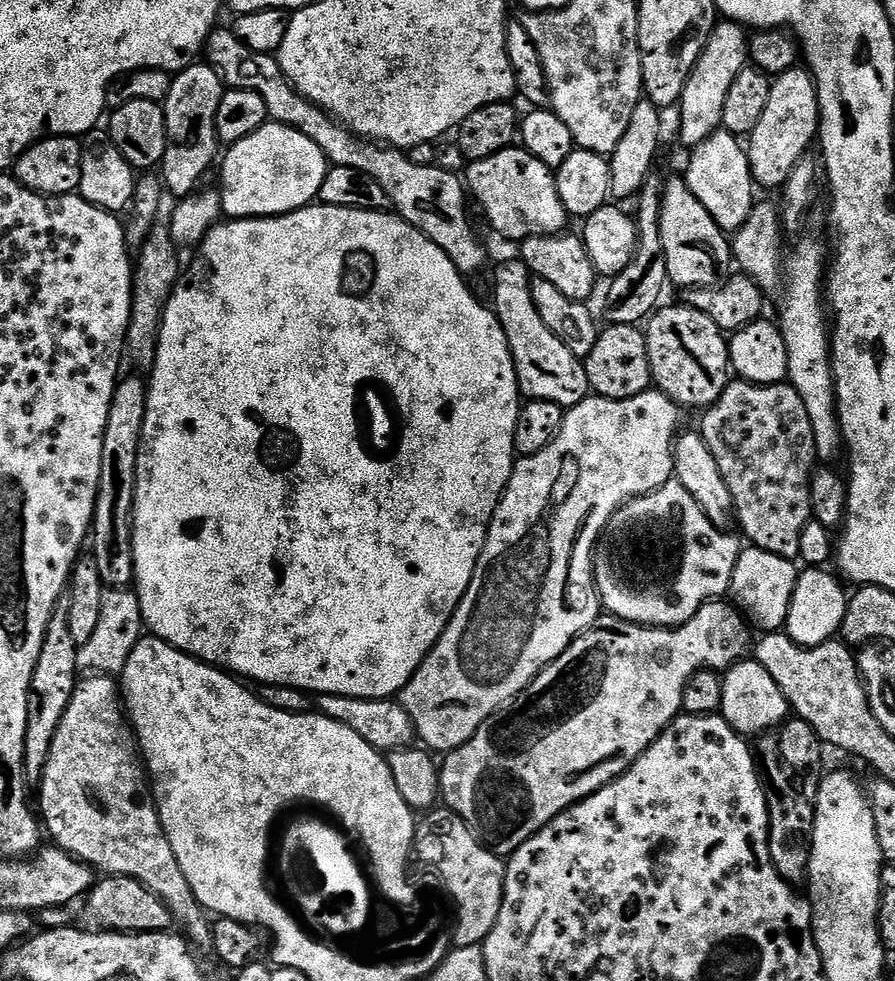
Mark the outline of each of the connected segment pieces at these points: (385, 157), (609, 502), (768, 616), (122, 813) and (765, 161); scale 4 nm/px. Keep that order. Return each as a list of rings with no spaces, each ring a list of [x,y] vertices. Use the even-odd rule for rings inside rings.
[[[217,27],[208,36],[206,45],[206,60],[212,65],[214,71],[218,73],[220,79],[232,90],[246,90],[258,94],[262,102],[266,102],[266,110],[269,117],[277,124],[285,124],[310,138],[318,150],[328,159],[329,165],[338,168],[353,168],[362,170],[362,174],[370,174],[378,186],[388,196],[389,205],[404,219],[407,224],[412,224],[430,242],[434,242],[454,262],[454,266],[462,274],[476,272],[484,264],[484,248],[480,245],[480,240],[476,237],[476,232],[472,229],[472,220],[468,217],[468,208],[464,205],[464,196],[466,200],[466,184],[463,179],[460,180],[452,172],[447,172],[441,166],[414,166],[414,162],[408,157],[407,151],[391,146],[385,146],[380,142],[373,142],[371,139],[356,135],[345,124],[340,123],[335,116],[330,115],[327,110],[320,108],[314,102],[310,102],[301,92],[297,92],[292,84],[284,76],[284,71],[280,69],[279,59],[275,55],[250,50],[236,37],[235,31],[231,27]]]
[[[649,390],[638,394],[634,398],[625,400],[611,400],[605,396],[589,394],[582,402],[578,402],[564,414],[564,421],[550,446],[546,450],[538,450],[533,456],[521,456],[513,463],[512,477],[508,479],[508,485],[500,504],[496,507],[494,518],[488,527],[488,537],[484,543],[482,554],[476,563],[474,578],[470,578],[470,586],[466,594],[460,599],[460,604],[454,610],[446,630],[438,638],[436,645],[428,651],[428,656],[418,666],[418,670],[410,678],[410,682],[398,694],[398,703],[410,714],[410,718],[416,727],[419,743],[425,749],[436,754],[447,754],[461,748],[465,742],[490,718],[494,712],[499,712],[504,705],[509,704],[520,692],[528,687],[531,680],[550,662],[554,662],[572,645],[576,637],[581,636],[589,628],[597,623],[596,620],[602,615],[600,594],[597,591],[597,573],[592,570],[592,555],[596,552],[596,539],[600,531],[609,526],[616,512],[636,496],[646,495],[661,487],[668,480],[673,479],[672,470],[672,446],[676,443],[676,437],[681,431],[680,415],[682,409],[675,404],[670,397],[659,390]]]
[[[748,546],[741,551],[737,564],[733,568],[730,596],[733,596],[731,599],[735,607],[740,609],[753,629],[761,628],[759,631],[764,634],[783,629],[790,598],[794,594],[796,585],[798,575],[796,566],[793,561],[781,560],[779,556],[761,548]]]
[[[88,674],[77,683],[76,693],[70,698],[70,706],[58,726],[58,734],[54,734],[50,758],[38,788],[38,812],[55,847],[66,850],[83,864],[89,864],[97,873],[136,879],[168,907],[176,922],[184,923],[183,931],[197,953],[212,952],[213,921],[198,898],[194,898],[194,890],[190,890],[190,882],[186,882],[186,874],[182,874],[182,866],[178,866],[174,846],[170,846],[166,838],[150,787],[150,776],[122,703],[121,689],[113,677]]]
[[[797,66],[772,80],[770,99],[758,126],[754,126],[746,140],[746,151],[752,179],[761,188],[783,189],[797,161],[805,157],[805,150],[817,139],[820,131],[820,103],[816,81],[807,67]]]

